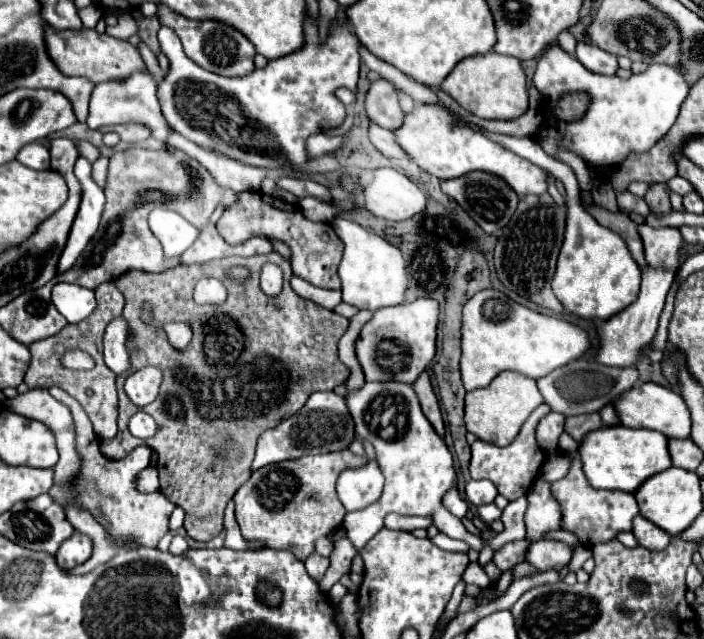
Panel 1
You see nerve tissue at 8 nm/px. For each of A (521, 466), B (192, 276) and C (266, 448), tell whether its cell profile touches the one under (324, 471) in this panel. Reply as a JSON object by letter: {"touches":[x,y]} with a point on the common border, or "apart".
{"A":"apart","B":{"touches":[242,484]},"C":{"touches":[299,458]}}

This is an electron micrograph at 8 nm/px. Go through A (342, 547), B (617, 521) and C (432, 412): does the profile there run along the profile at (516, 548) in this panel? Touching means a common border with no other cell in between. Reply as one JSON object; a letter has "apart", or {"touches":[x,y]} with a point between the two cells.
{"A":"apart","B":"apart","C":"apart"}

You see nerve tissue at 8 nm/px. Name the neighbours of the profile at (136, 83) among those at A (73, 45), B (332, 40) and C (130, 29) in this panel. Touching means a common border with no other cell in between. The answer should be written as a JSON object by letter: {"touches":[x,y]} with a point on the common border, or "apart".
{"A":{"touches":[122,80]},"B":{"touches":[160,107]},"C":"apart"}

